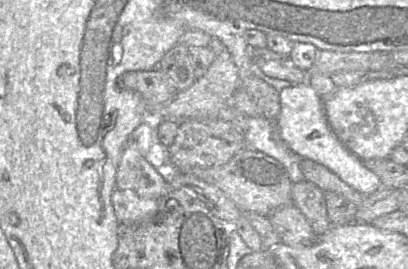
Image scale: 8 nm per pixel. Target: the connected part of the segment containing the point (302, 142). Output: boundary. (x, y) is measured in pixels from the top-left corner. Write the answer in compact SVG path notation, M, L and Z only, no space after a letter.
M308 83L295 84L283 88L280 94L280 113L275 126L283 142L299 158L320 163L334 172L353 189L368 195L381 187L379 177L353 153L351 153L329 126L324 110L323 97Z

